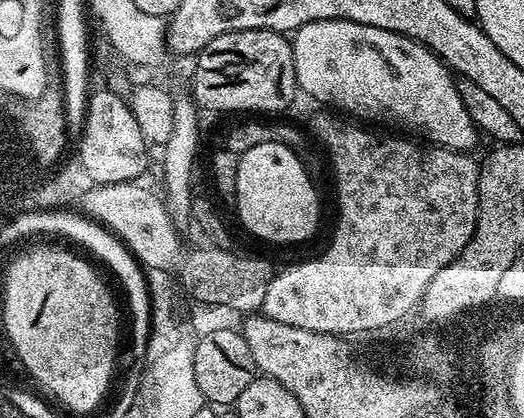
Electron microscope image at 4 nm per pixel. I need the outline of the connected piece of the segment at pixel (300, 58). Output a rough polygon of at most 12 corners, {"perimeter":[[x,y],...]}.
{"perimeter":[[351,20],[293,33],[299,89],[363,121],[479,130],[425,44]]}

